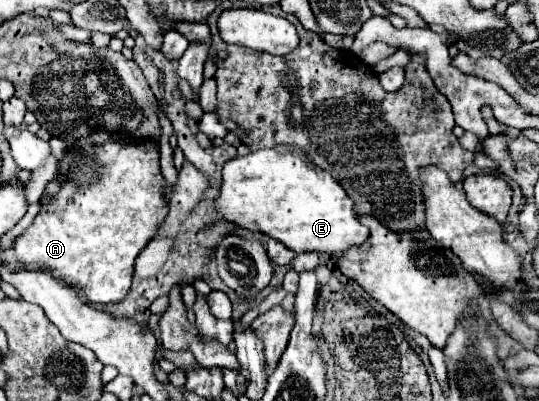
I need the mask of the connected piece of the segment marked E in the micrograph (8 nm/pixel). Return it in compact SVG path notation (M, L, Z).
M294 146L258 150L258 152L250 152L248 156L236 156L228 160L222 168L222 186L216 198L216 214L218 220L276 238L296 254L326 252L326 254L340 256L348 248L360 246L368 238L368 228L358 222L358 216L352 210L350 196L342 190L342 186L324 170L312 166L306 154L302 154Z

